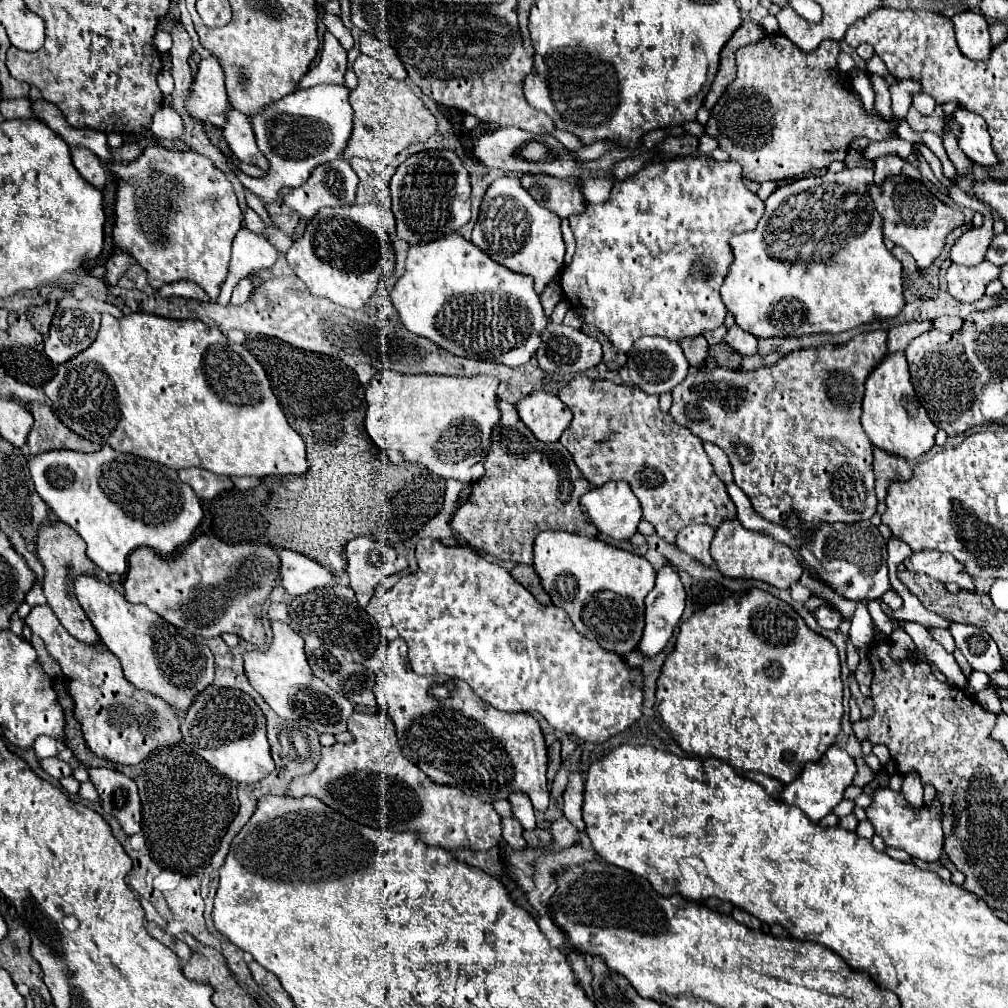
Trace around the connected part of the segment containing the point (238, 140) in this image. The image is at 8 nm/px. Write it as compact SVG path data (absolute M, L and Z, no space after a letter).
M230 110L230 124L224 128L224 138L240 162L258 166L264 172L270 170L270 162L258 150L256 134L252 130L248 116L242 116L242 112L238 110Z

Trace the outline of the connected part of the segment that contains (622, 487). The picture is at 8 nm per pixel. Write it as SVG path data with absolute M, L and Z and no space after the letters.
M606 482L604 486L588 490L580 506L598 532L612 540L628 540L642 518L640 500L626 482Z

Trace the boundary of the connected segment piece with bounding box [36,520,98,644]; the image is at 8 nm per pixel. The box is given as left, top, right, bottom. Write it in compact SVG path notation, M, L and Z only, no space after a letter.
M48 522L42 524L38 528L38 542L36 542L36 556L42 562L46 574L44 574L44 582L42 582L42 590L44 596L52 608L52 612L58 616L60 624L76 638L88 644L94 644L98 640L98 634L94 630L94 626L90 624L90 620L86 618L84 610L80 608L74 590L72 590L72 580L78 574L92 574L94 564L88 560L86 556L86 544L84 540L78 536L78 532L74 532L70 526L56 522Z

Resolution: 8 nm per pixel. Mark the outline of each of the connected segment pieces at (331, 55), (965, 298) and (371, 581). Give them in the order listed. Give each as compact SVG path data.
M324 32L324 46L322 46L320 62L300 80L300 88L312 88L318 84L342 86L346 64L348 64L348 52L330 32Z
M982 262L978 266L952 264L946 272L948 292L960 302L976 302L982 298L984 288L990 280L998 278L1000 268L992 262Z
M370 538L350 540L346 544L346 558L348 558L346 572L350 576L350 586L356 592L360 608L368 606L376 586L386 576L408 570L408 560L402 554Z

